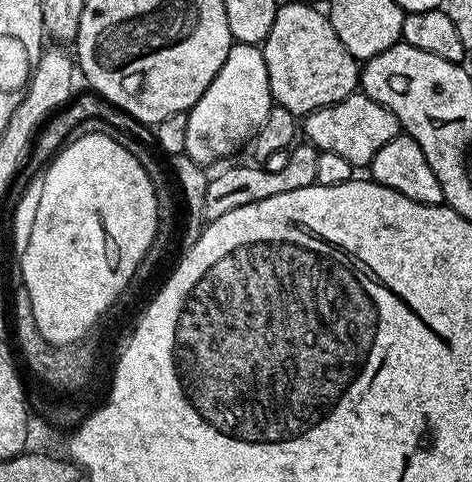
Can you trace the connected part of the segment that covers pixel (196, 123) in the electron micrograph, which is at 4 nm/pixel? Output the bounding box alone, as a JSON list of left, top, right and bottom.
[184,42,272,165]

